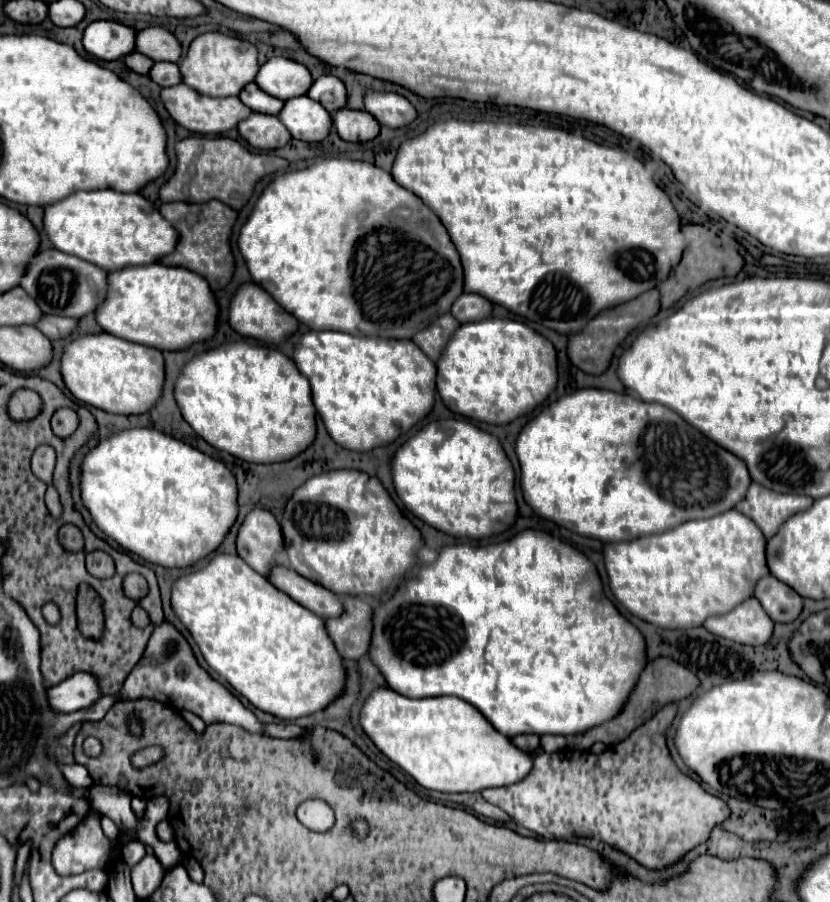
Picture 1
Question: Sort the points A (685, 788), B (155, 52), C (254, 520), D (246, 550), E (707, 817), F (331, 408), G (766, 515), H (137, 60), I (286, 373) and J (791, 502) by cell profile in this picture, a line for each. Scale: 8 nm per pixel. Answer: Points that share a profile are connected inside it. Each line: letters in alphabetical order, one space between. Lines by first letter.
A E
B
C D
F
G J
H
I

